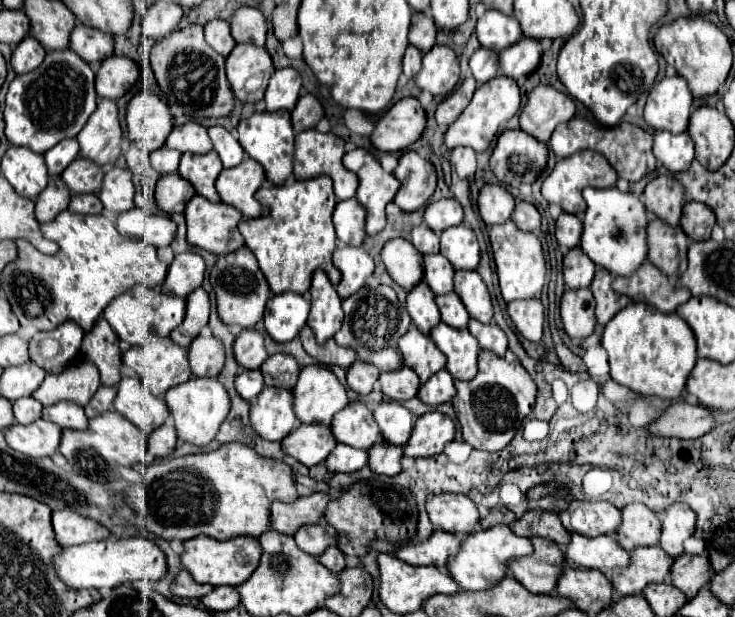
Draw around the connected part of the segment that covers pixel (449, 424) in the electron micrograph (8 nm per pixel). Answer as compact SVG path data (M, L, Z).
M427 412L417 418L409 442L403 446L405 456L435 456L455 438L455 424L441 412Z

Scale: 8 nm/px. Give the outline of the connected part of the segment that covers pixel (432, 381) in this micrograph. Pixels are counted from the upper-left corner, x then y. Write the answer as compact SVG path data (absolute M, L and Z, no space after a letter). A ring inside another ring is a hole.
M439 370L435 372L425 384L421 384L417 398L421 402L425 402L427 406L439 406L449 402L455 396L455 386L453 386L453 378L447 370Z

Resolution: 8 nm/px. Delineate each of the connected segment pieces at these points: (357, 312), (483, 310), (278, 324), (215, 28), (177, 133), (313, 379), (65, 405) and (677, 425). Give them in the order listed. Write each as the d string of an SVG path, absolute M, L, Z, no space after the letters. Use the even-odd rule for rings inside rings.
M363 286L359 292L343 300L343 310L345 310L345 320L343 320L341 330L335 334L335 342L339 346L353 348L359 360L377 366L381 372L391 372L403 366L397 340L407 332L411 318L405 306L397 300L397 294L393 288Z
M455 272L455 292L463 300L471 318L487 324L493 318L493 306L485 282L477 272Z
M283 292L271 296L265 310L265 328L275 342L293 340L305 326L309 314L309 302L295 292Z
M211 20L209 24L205 24L205 40L213 50L223 56L227 56L237 44L231 36L227 20Z
M187 122L187 124L175 126L173 132L169 134L165 146L179 150L179 152L191 152L191 154L205 154L213 148L207 128L197 122Z
M319 364L301 368L293 394L295 416L303 424L331 424L333 416L349 404L347 392L337 376Z
M59 402L55 406L43 408L41 412L43 420L51 420L53 424L59 424L59 428L71 428L71 430L83 430L87 428L87 416L83 408L71 402Z
M673 402L647 430L663 438L699 438L715 428L711 410L687 402Z

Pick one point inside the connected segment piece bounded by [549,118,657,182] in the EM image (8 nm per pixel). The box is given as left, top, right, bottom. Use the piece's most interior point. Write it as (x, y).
(627, 147)

